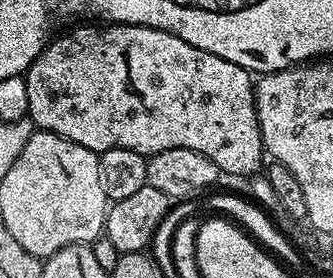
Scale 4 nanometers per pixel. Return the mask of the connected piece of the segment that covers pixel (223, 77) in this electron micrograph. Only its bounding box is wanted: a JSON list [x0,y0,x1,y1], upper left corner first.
[24,23,266,177]

